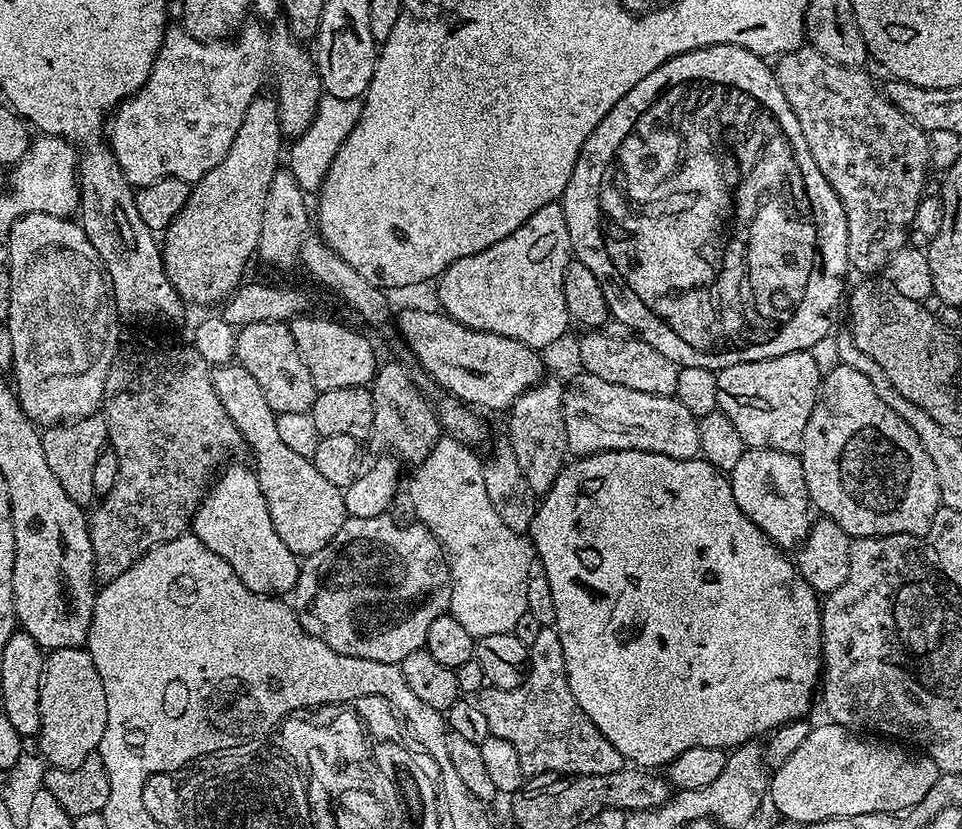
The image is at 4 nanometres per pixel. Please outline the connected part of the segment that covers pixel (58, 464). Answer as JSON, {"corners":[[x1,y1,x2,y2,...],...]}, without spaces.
{"corners":[[97,414,86,416,83,420,48,426,43,429,42,439,46,450,46,462,50,465,50,470,54,470,54,478,62,482,62,490,70,494,75,504,91,505,98,496,94,488,94,466,97,465,100,452,109,443,107,419]]}

